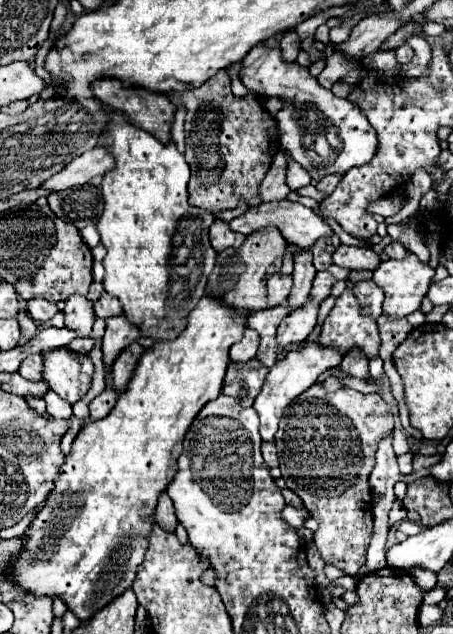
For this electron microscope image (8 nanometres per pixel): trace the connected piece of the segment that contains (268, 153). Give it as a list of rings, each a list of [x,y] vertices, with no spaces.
[[[219,70],[199,88],[169,94],[175,106],[185,106],[185,160],[191,168],[189,202],[213,216],[233,210],[241,198],[247,206],[259,206],[259,182],[265,178],[273,156],[279,152],[277,122],[253,94],[237,98],[231,92],[227,70]]]

